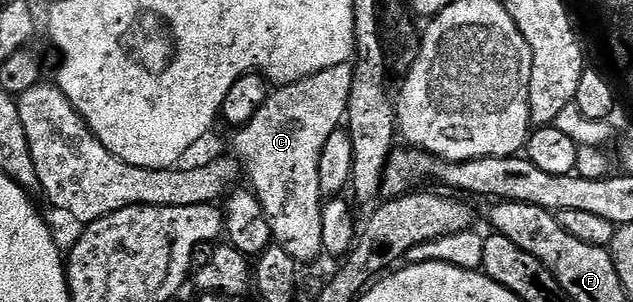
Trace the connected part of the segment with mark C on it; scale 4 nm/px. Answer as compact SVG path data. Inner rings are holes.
M349 63L329 69L296 85L276 90L265 100L252 122L236 132L233 151L236 162L249 174L248 186L261 203L262 215L273 234L272 242L282 247L299 265L313 263L323 255L323 196L319 185L319 157L327 137L346 122L348 98L351 97L353 68Z

